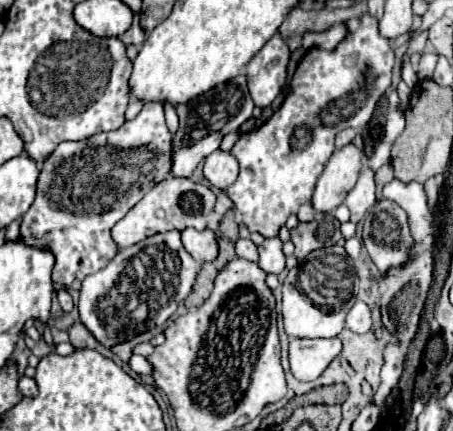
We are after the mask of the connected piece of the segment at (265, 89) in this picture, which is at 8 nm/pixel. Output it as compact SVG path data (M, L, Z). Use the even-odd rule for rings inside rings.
M279 31L265 43L265 47L247 63L247 87L257 107L267 107L281 93L287 81L289 47Z

